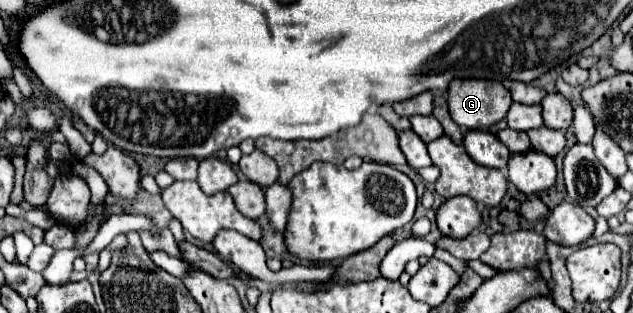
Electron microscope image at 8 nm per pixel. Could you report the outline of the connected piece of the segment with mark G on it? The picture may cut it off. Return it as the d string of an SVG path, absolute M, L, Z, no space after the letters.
M454 78L448 88L448 106L452 120L464 130L484 130L506 118L506 112L512 104L508 90L496 80L476 80L476 78Z

